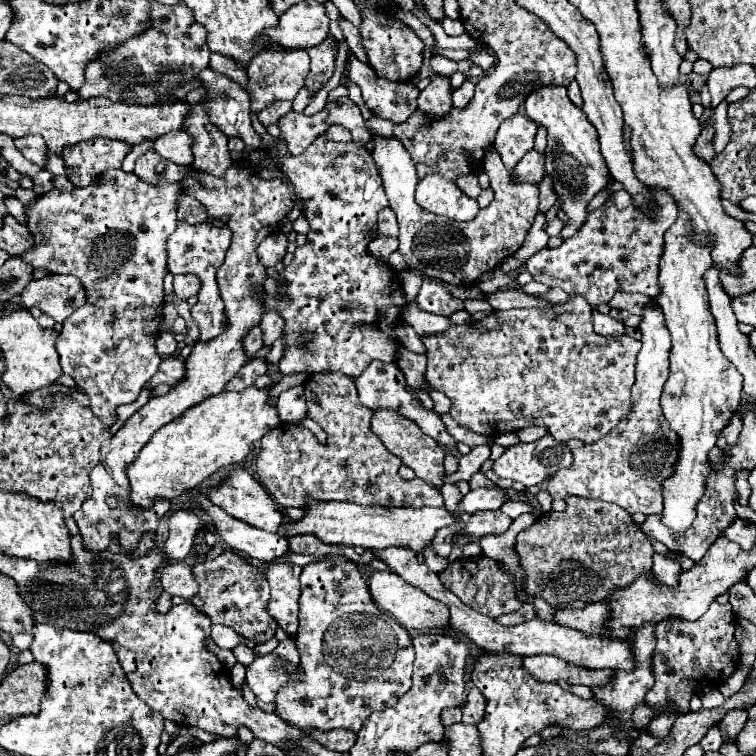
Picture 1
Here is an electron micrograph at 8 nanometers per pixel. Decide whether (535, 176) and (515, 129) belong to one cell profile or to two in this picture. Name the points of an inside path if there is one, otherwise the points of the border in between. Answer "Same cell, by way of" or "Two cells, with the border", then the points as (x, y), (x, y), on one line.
Two cells, with the border (518, 183), (518, 174), (515, 172), (515, 166), (520, 162), (520, 159), (523, 158), (525, 154), (527, 154), (527, 152), (530, 152), (533, 149)

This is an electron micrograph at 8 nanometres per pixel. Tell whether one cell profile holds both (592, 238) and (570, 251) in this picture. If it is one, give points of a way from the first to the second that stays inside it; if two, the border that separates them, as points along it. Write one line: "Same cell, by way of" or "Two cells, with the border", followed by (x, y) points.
Same cell, by way of (579, 241)

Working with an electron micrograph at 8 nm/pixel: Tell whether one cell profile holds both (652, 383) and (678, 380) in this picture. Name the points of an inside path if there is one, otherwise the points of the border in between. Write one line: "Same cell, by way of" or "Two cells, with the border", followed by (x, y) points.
Two cells, with the border (666, 327), (672, 338), (670, 374), (663, 388), (660, 403), (664, 417), (668, 420), (668, 425), (670, 425), (677, 436)

